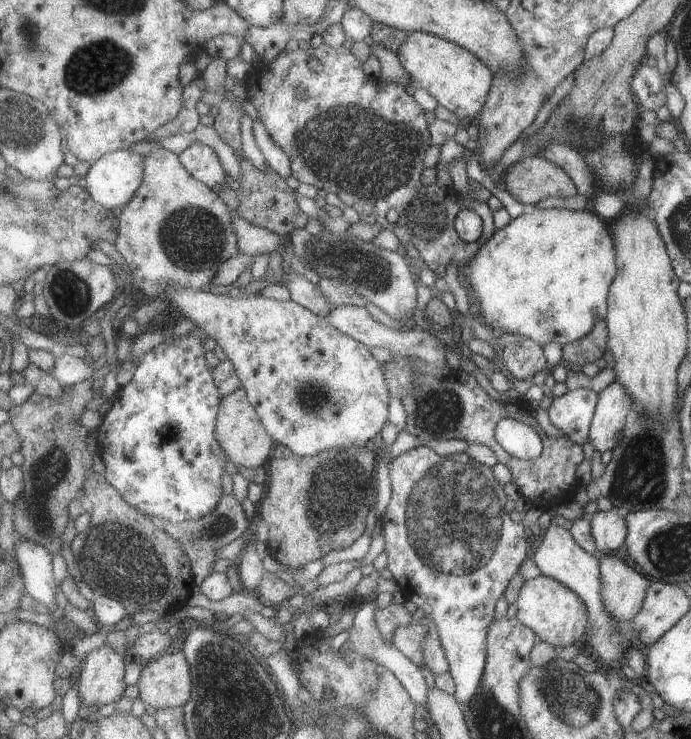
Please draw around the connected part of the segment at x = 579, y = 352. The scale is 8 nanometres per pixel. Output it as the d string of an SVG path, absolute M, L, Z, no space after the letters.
M599 320L583 338L562 346L563 360L581 367L586 364L598 363L601 361L603 353L608 350L607 332L604 320Z

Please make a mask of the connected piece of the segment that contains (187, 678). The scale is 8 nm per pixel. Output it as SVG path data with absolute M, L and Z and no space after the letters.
M182 650L146 662L136 685L144 706L157 710L184 707L192 697L192 670Z

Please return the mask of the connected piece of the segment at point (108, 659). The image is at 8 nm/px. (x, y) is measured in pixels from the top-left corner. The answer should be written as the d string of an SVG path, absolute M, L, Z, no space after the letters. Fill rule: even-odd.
M109 644L88 652L86 664L80 673L78 682L78 694L88 708L96 706L101 709L124 696L127 690L127 682L125 682L125 660L127 658L128 654L119 654Z

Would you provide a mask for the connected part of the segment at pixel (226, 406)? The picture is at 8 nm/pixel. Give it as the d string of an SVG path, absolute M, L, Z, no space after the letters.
M242 386L223 397L217 417L217 438L225 448L227 456L238 466L256 469L266 466L277 443L265 428L256 407L249 402L248 392Z

